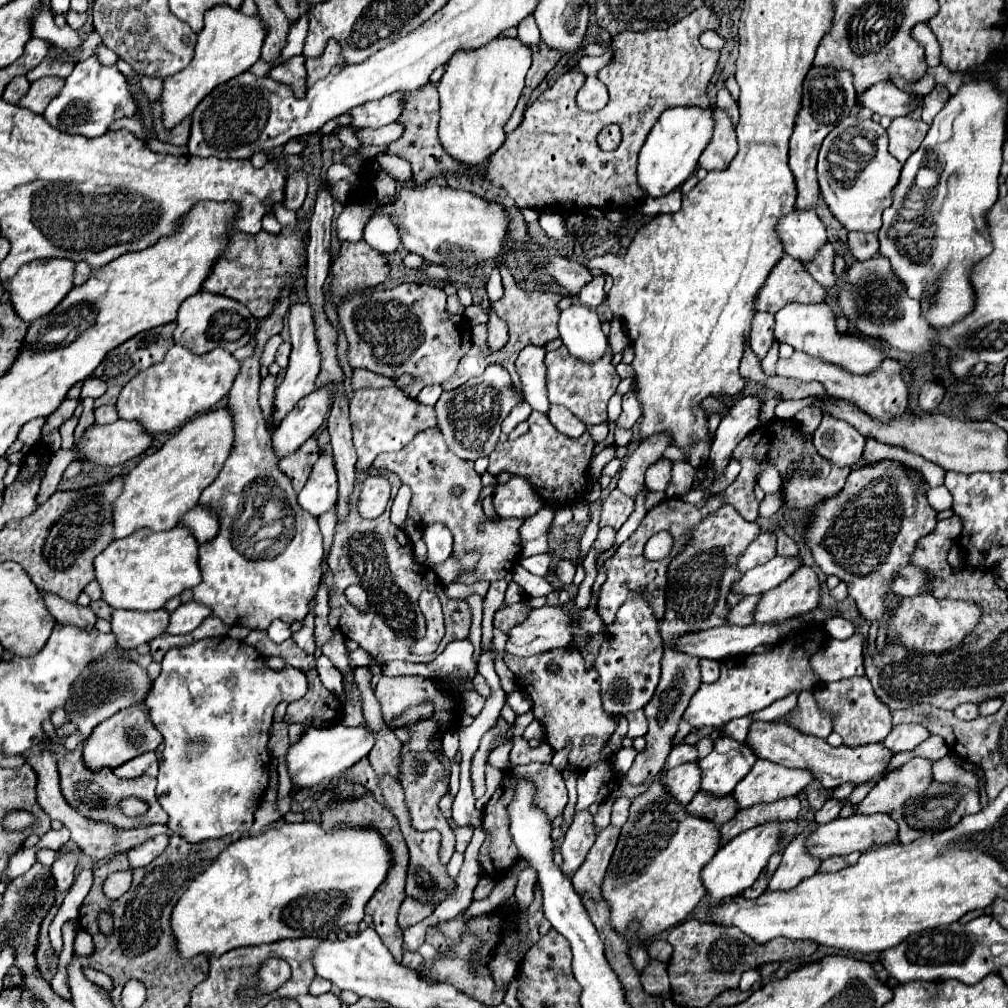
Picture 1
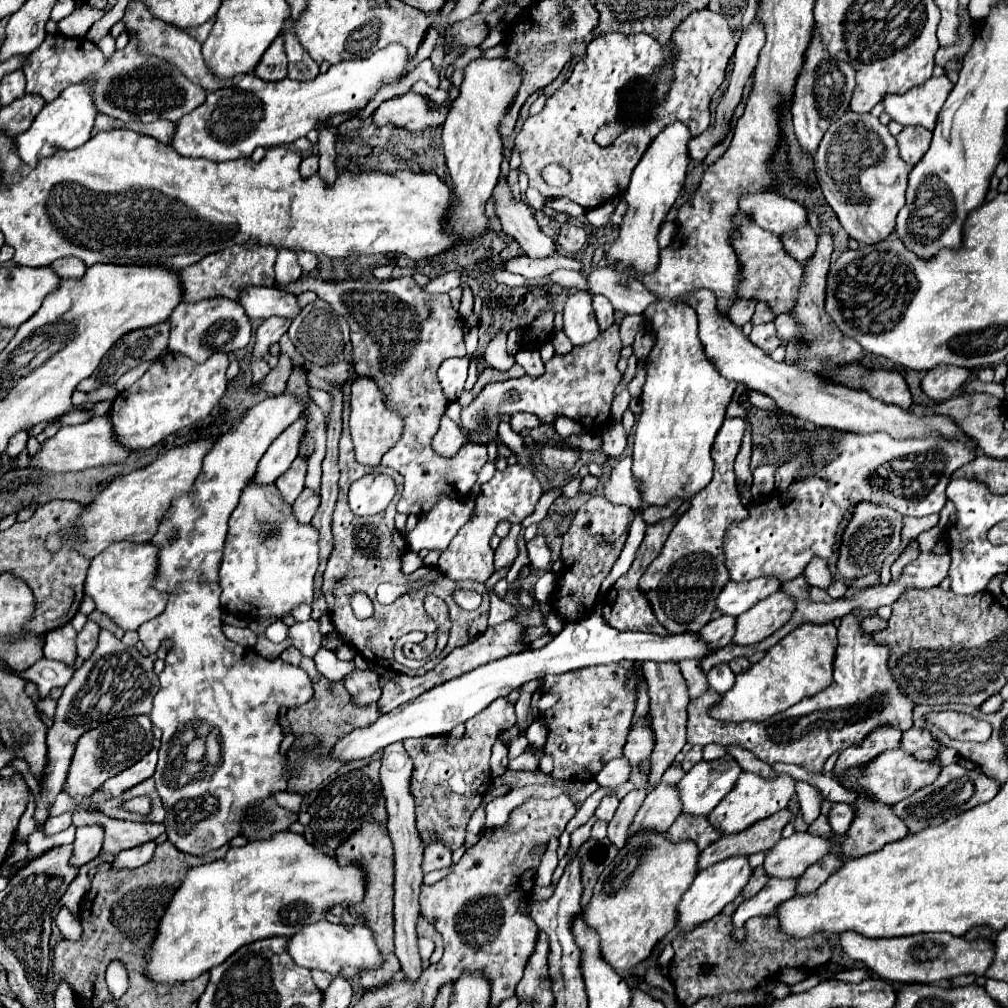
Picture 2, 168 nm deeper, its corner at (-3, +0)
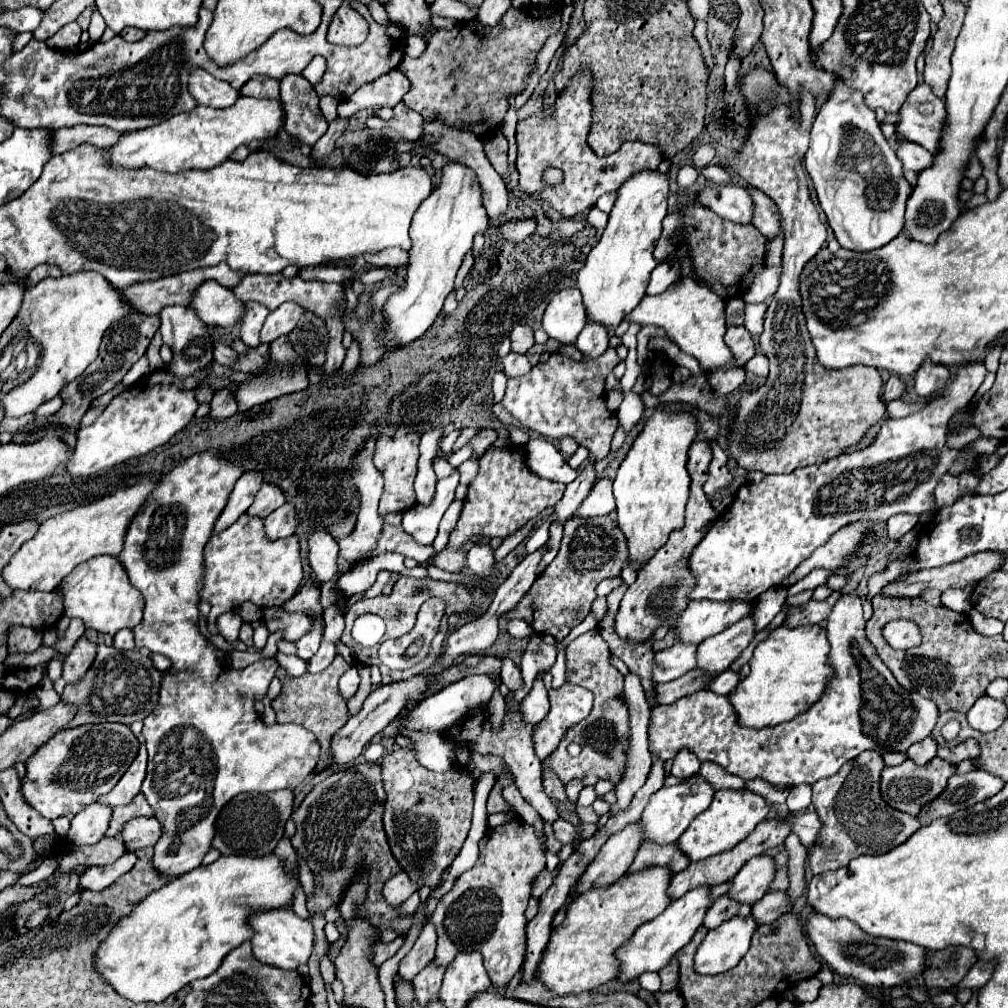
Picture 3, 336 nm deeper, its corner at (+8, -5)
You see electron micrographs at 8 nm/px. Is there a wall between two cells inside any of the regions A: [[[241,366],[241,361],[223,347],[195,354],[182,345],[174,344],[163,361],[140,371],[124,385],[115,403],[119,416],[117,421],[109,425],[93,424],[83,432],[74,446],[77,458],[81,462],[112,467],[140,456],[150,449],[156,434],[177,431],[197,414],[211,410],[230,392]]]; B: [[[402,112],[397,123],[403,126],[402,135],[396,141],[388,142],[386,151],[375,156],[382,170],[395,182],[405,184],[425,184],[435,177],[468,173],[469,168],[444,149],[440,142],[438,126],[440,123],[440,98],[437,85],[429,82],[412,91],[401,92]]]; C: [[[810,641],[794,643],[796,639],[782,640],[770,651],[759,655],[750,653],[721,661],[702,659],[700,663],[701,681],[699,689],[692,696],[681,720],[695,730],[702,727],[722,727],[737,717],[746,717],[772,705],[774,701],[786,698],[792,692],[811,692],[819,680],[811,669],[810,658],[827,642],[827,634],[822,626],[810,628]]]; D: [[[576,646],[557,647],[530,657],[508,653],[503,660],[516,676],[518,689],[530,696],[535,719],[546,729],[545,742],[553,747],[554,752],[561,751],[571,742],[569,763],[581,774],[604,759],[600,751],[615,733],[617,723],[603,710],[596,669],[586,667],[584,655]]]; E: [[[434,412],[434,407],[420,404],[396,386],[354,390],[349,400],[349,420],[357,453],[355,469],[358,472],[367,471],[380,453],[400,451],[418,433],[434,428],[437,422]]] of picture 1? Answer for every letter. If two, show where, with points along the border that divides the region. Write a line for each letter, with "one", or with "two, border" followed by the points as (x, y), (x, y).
A: two, border (119, 418), (137, 419), (143, 428), (153, 435)
B: two, border (385, 152), (401, 156), (410, 164), (412, 182)
C: two, border (721, 661), (719, 676), (711, 682), (702, 683)
D: one
E: one

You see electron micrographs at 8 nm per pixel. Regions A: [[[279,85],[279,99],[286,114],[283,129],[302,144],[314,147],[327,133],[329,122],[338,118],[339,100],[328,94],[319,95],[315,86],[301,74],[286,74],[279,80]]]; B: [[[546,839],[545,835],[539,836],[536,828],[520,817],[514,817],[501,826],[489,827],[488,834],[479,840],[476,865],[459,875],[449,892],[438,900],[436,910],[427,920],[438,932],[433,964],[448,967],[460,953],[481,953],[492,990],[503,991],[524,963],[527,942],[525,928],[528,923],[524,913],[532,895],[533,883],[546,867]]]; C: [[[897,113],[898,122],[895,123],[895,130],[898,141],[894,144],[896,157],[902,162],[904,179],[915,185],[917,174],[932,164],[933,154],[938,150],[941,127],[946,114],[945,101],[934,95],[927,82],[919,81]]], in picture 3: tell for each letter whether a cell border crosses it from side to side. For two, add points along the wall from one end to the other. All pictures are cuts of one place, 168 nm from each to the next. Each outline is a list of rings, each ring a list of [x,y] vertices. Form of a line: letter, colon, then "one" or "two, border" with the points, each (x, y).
A: two, border (319, 95), (317, 106), (328, 123)
B: one
C: two, border (898, 137), (902, 136), (919, 143), (932, 155)

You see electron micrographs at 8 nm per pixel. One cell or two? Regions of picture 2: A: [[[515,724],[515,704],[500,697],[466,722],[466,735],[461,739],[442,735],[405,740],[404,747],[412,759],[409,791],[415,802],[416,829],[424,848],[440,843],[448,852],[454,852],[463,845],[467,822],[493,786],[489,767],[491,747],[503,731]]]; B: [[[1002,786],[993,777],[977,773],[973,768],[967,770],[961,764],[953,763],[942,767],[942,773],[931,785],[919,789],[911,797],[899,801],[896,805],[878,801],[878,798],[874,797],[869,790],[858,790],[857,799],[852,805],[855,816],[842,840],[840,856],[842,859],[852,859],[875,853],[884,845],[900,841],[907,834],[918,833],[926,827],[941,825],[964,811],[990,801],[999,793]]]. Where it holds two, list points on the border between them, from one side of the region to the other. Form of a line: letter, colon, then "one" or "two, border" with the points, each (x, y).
A: one
B: two, border (892, 805), (893, 811), (903, 821), (910, 833)

